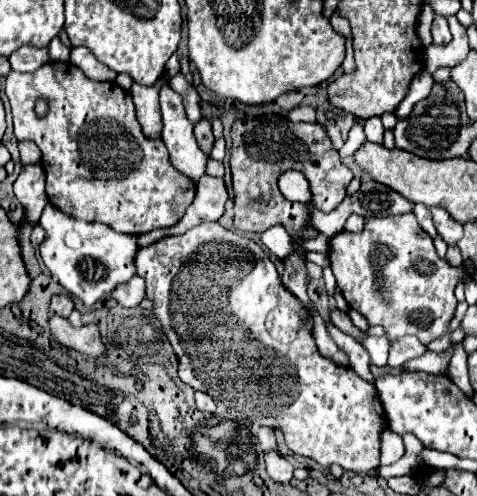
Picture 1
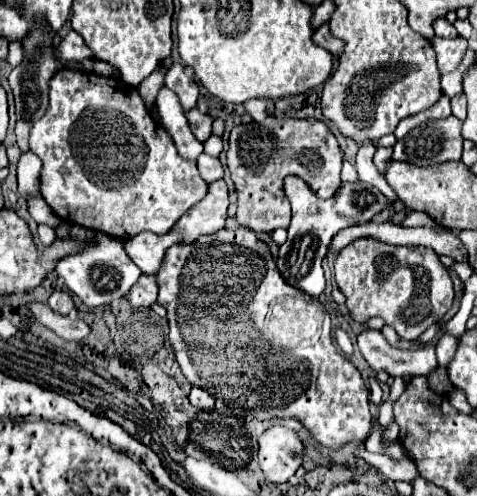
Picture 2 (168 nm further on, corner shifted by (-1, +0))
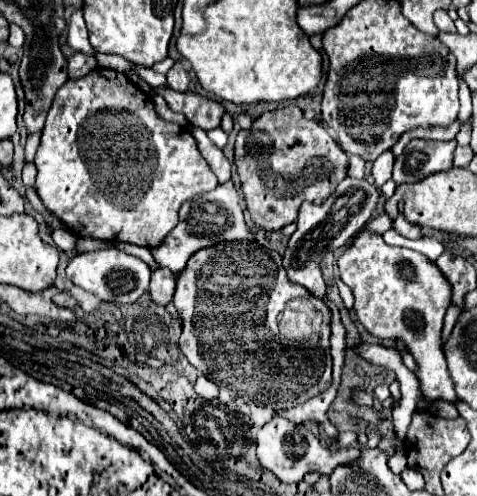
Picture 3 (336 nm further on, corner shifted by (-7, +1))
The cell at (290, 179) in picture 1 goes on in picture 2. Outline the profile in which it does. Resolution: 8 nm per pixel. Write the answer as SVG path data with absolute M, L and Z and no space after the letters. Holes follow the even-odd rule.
M297 177L285 179L285 193L293 207L293 219L287 229L289 237L279 247L277 267L281 271L281 277L289 285L299 287L301 291L305 291L313 297L319 297L325 289L321 261L327 255L335 233L345 227L371 221L373 215L377 215L385 205L389 205L389 199L383 197L383 193L379 189L375 189L363 181L343 183L341 189L337 191L337 195L333 195L331 199L317 199L317 195L313 195L309 191L309 187L305 187L305 183L301 183L301 179L297 179Z

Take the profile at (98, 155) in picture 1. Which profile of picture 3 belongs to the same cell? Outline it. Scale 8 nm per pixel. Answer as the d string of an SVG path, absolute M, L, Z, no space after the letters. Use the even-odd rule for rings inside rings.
M97 68L93 72L89 72L83 78L77 80L67 80L55 94L53 106L47 114L47 122L45 128L41 132L41 144L35 156L35 166L37 166L37 184L35 190L39 194L39 198L43 200L43 204L47 206L47 210L51 214L55 214L59 220L63 220L67 224L67 228L71 232L75 232L75 236L95 236L101 240L109 240L109 242L129 242L129 244L137 244L137 246L159 246L163 242L163 238L175 228L175 224L179 222L179 208L183 206L183 202L195 198L197 194L205 194L217 188L217 178L215 174L211 174L211 168L207 166L207 162L203 160L203 156L197 150L195 140L191 138L191 132L187 132L183 126L173 124L173 122L165 122L157 116L155 108L153 108L153 100L147 92L139 90L137 84L133 84L123 72L117 70L109 70L109 68Z

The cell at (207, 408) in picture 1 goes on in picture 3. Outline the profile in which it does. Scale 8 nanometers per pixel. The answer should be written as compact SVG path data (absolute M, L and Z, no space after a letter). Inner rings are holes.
M199 376L199 378L197 378L197 382L195 382L195 392L197 392L201 398L205 398L205 400L215 400L215 398L219 396L217 386L215 386L211 380L207 380L205 376Z

